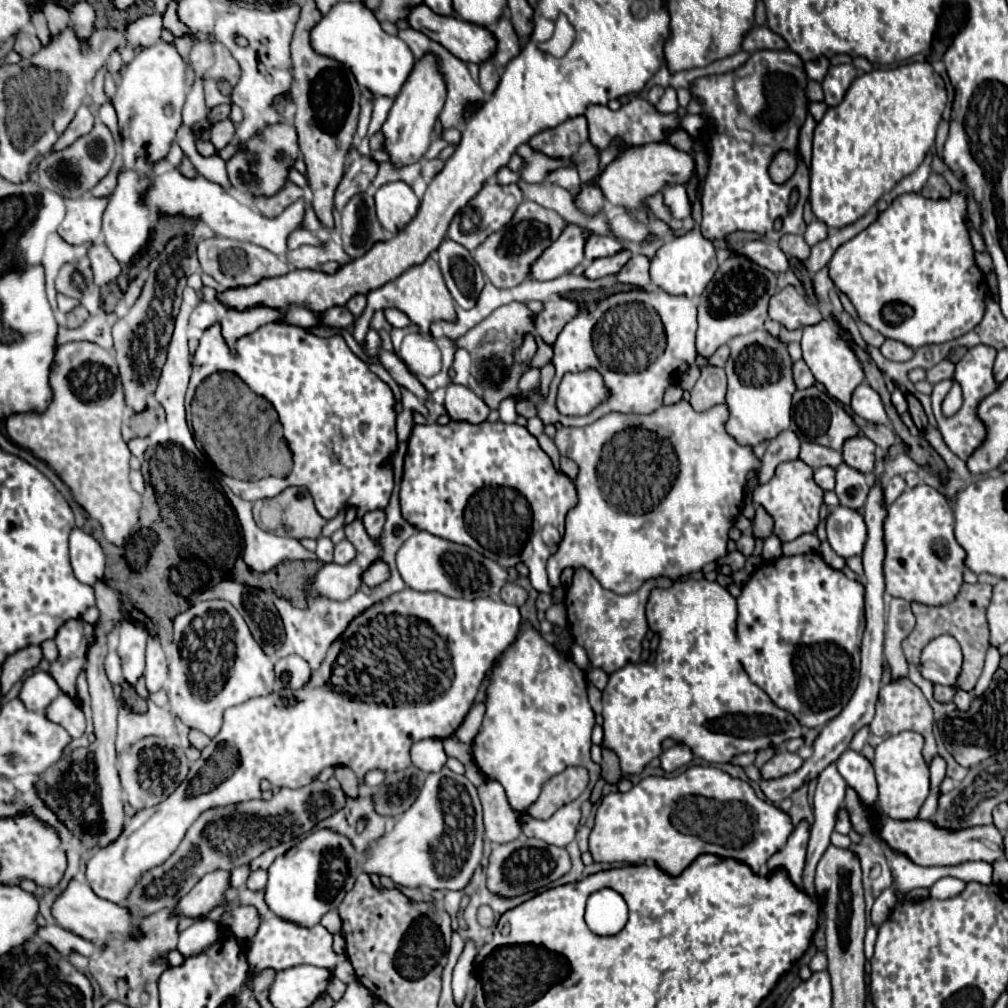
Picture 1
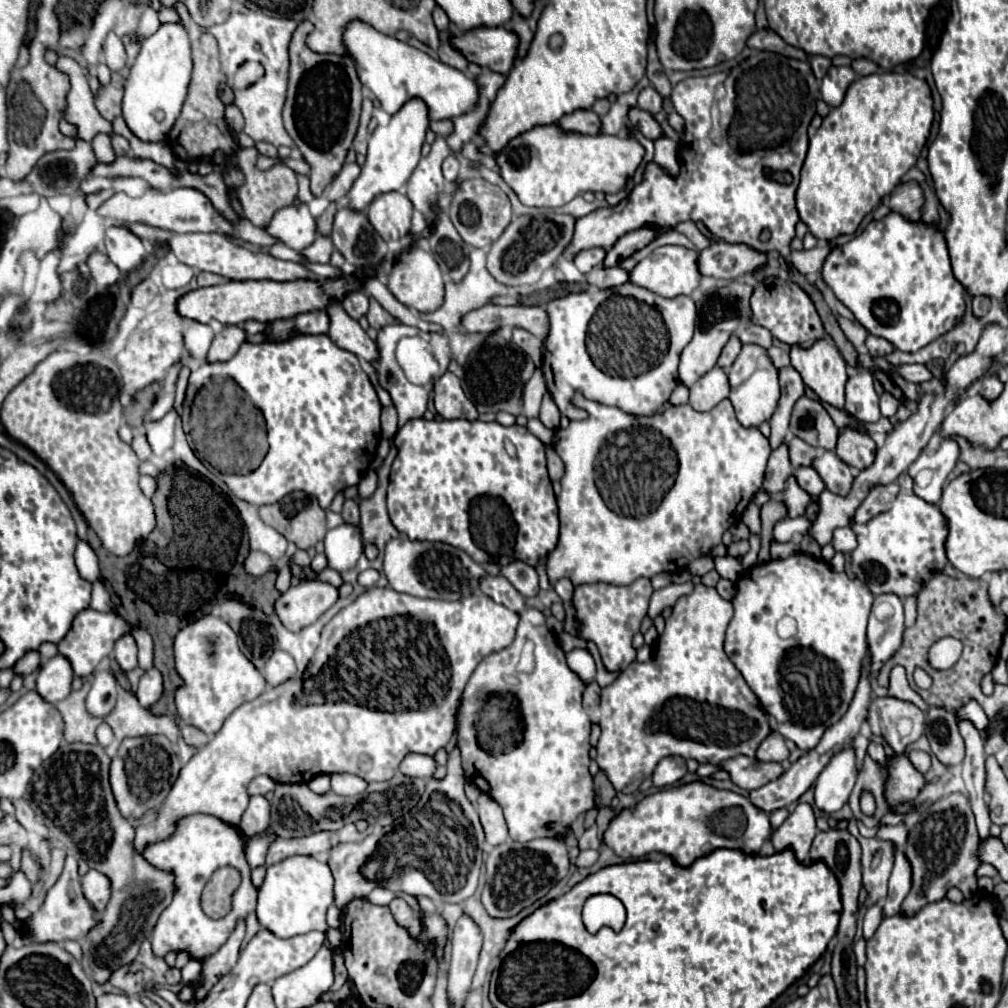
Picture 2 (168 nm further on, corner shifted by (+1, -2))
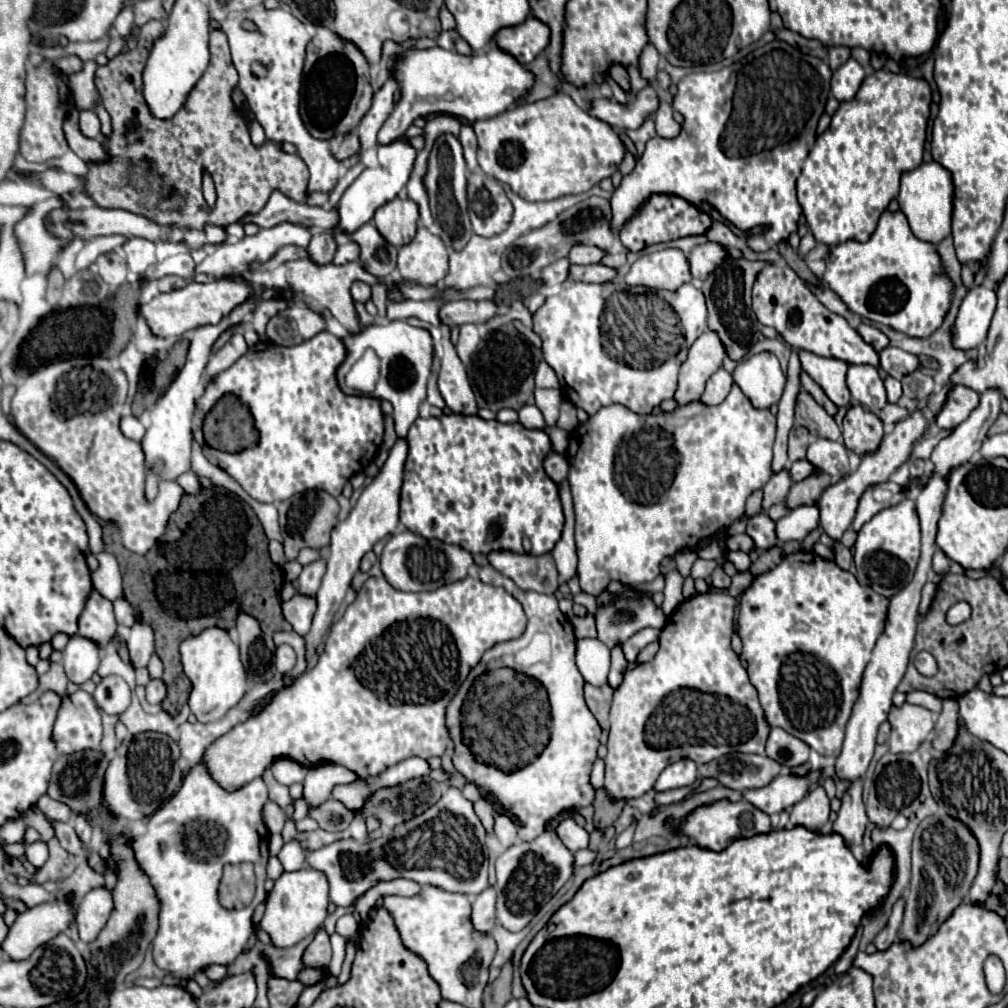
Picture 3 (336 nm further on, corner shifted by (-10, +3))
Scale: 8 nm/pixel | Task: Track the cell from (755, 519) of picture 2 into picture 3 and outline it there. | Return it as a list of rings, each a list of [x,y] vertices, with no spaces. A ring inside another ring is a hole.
[[[756,491],[754,495],[750,495],[746,503],[746,517],[754,517],[758,513],[762,513],[762,491]]]

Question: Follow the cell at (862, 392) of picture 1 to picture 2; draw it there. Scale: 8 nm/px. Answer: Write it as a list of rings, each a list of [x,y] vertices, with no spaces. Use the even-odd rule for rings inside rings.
[[[853,366],[847,368],[849,380],[845,384],[845,410],[863,422],[877,422],[881,418],[879,412],[879,396],[873,388],[873,376],[861,372]]]

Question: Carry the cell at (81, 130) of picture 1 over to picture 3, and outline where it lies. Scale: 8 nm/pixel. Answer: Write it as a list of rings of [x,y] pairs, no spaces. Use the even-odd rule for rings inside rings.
[[[86,61],[82,71],[72,73],[68,77],[68,87],[70,87],[70,93],[74,97],[78,111],[94,111],[100,101],[100,93],[94,83],[96,69],[98,69],[96,61]]]

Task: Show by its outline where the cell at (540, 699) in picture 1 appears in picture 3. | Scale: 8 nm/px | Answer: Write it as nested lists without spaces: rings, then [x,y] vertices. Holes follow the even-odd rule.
[[[484,565],[480,569],[480,579],[488,585],[504,587],[514,599],[518,599],[520,605],[524,607],[526,617],[528,617],[528,627],[522,637],[518,637],[514,641],[498,643],[492,649],[488,649],[484,653],[482,661],[470,671],[464,683],[459,687],[456,697],[452,699],[450,707],[446,709],[448,711],[446,713],[448,725],[450,725],[448,729],[450,729],[450,737],[454,741],[454,765],[468,781],[474,781],[480,787],[480,791],[492,793],[494,799],[498,801],[498,805],[502,807],[502,811],[506,811],[510,817],[516,817],[516,823],[520,823],[520,837],[524,841],[532,841],[538,833],[544,831],[546,823],[552,821],[556,815],[570,811],[570,809],[582,809],[582,807],[588,807],[594,803],[596,789],[590,785],[590,771],[592,771],[592,763],[598,759],[598,747],[600,747],[598,737],[600,737],[602,729],[584,701],[584,677],[580,675],[580,671],[574,663],[576,637],[572,631],[572,623],[558,609],[556,597],[542,595],[536,591],[522,591],[512,579],[504,577],[492,565]],[[536,631],[542,631],[550,637],[550,643],[552,643],[550,663],[536,663],[530,667],[518,665],[516,653],[530,643],[530,639]],[[494,667],[514,667],[514,671],[526,671],[526,675],[534,675],[534,679],[538,679],[550,695],[550,715],[552,715],[550,741],[548,741],[546,749],[542,751],[542,755],[538,755],[538,759],[534,759],[534,763],[528,763],[526,767],[516,769],[516,771],[502,771],[498,767],[490,767],[486,763],[480,763],[474,757],[474,753],[470,751],[470,747],[464,743],[464,737],[462,737],[462,703],[464,703],[476,677],[482,675],[482,671],[494,671]]]

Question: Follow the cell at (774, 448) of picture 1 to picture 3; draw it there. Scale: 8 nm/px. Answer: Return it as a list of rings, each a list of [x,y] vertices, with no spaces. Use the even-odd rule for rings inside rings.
[[[782,469],[778,473],[774,473],[770,477],[770,481],[764,485],[764,511],[770,509],[770,505],[776,505],[776,503],[782,503],[788,495],[788,489],[792,485],[792,477],[790,477],[790,471],[788,469]]]

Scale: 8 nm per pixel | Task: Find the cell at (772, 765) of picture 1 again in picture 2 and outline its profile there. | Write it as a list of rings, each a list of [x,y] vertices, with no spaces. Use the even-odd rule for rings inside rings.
[[[735,756],[731,760],[725,760],[719,764],[721,770],[725,770],[733,784],[737,784],[743,790],[755,790],[763,784],[777,780],[783,774],[783,766],[777,762],[761,762],[757,758],[749,756]]]

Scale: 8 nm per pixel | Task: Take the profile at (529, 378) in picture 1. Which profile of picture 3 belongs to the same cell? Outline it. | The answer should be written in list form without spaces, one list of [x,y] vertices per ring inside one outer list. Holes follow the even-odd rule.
[[[536,389],[534,395],[536,395],[536,407],[542,411],[546,425],[556,425],[562,393],[556,389]]]

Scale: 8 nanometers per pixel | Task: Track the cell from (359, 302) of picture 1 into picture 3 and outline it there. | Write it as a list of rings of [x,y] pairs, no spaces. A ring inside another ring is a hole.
[[[356,281],[350,291],[352,291],[354,301],[358,301],[358,303],[366,303],[366,301],[370,301],[370,297],[372,297],[370,285],[366,285],[366,283],[362,283],[362,281]]]

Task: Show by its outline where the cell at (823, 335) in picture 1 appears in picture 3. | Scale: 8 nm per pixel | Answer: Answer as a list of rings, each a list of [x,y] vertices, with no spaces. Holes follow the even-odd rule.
[[[798,351],[802,369],[824,389],[824,393],[838,405],[844,407],[850,403],[850,391],[846,387],[848,363],[842,359],[826,359],[816,353]]]

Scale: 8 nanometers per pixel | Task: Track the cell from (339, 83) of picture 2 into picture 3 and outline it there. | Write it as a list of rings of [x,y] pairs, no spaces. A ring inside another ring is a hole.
[[[318,25],[316,35],[308,43],[304,63],[304,83],[300,115],[308,133],[316,139],[334,139],[350,133],[372,105],[372,83],[364,55],[348,41],[340,39],[328,27]]]

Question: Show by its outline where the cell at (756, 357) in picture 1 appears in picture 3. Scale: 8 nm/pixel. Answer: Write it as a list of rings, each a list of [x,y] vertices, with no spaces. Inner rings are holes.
[[[756,353],[734,369],[734,381],[756,409],[778,403],[786,377],[774,353]]]

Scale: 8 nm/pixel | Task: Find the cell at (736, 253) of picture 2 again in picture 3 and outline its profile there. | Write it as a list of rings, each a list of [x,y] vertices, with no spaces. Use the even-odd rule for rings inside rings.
[[[704,243],[694,247],[688,259],[690,259],[692,277],[704,281],[720,263],[728,259],[728,253],[720,243]]]

